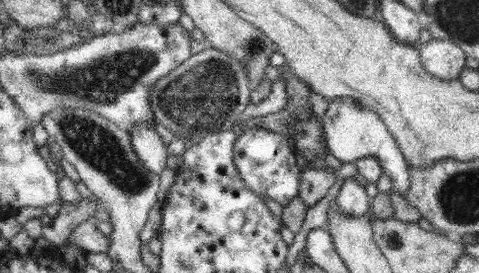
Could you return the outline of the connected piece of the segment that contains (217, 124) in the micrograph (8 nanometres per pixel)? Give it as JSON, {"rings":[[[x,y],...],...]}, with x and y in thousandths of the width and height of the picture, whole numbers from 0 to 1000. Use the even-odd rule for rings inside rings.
{"rings":[[[430,172],[330,289],[307,344],[322,447],[367,498],[399,505],[482,473],[522,377],[522,333],[511,249],[476,194]]]}

